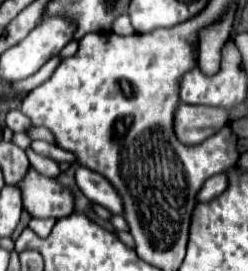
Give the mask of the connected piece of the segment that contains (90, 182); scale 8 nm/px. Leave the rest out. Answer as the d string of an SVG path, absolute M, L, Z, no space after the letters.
M80 167L76 171L76 183L90 201L110 209L114 215L122 215L122 199L118 199L118 191L114 191L114 185L106 177L88 167Z

